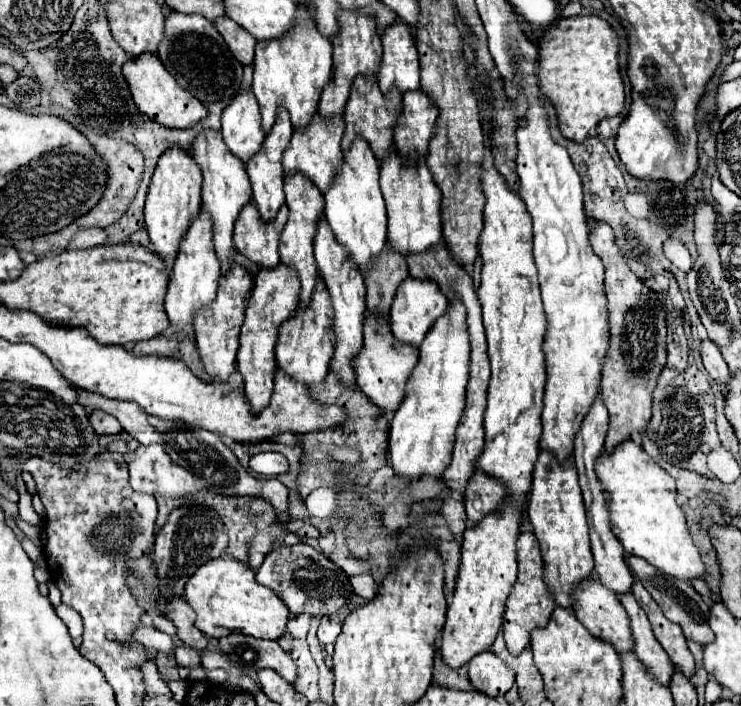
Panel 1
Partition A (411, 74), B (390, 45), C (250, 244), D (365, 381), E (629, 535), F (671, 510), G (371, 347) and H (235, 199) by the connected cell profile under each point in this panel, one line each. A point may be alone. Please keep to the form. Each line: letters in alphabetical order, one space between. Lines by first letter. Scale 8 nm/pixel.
A B
C
D G
E F
H

